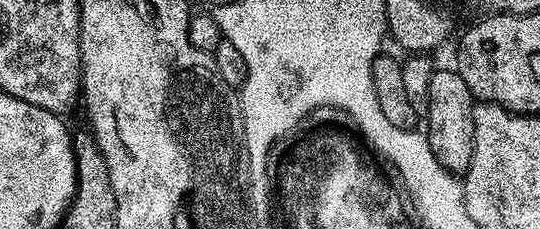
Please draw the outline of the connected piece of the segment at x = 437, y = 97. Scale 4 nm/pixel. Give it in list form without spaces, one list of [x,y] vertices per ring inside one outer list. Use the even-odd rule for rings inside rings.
[[[436,69],[429,80],[429,92],[427,93],[427,109],[425,117],[431,121],[429,137],[431,147],[435,149],[435,155],[439,157],[439,163],[446,166],[452,172],[466,171],[467,165],[473,156],[473,136],[475,125],[473,124],[473,112],[477,105],[470,88],[459,75],[458,69]]]

